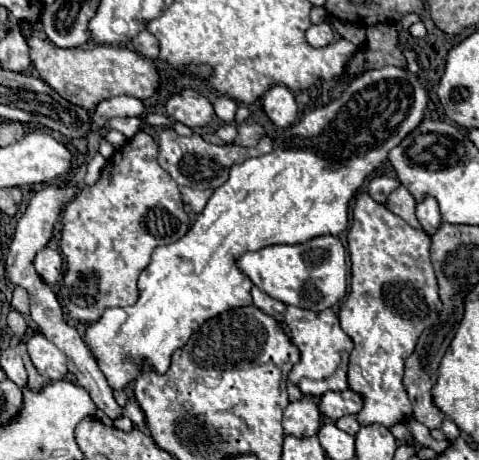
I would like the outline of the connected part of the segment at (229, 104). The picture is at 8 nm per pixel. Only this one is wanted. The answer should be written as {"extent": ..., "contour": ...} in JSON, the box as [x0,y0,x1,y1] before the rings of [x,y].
{"extent":[214,97,238,123],"contour":[[[218,97],[214,101],[214,109],[216,109],[216,115],[226,121],[226,123],[232,123],[234,121],[234,115],[236,115],[236,109],[238,109],[238,103],[230,97]]]}

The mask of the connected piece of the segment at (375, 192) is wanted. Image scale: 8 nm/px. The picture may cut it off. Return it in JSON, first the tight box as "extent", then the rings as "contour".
{"extent":[368,175,400,203],"contour":[[[386,175],[374,177],[374,179],[370,179],[370,183],[368,183],[368,195],[370,195],[374,201],[378,201],[378,203],[386,203],[388,195],[390,195],[398,185],[400,185],[398,179],[392,179],[392,177],[386,177]]]}

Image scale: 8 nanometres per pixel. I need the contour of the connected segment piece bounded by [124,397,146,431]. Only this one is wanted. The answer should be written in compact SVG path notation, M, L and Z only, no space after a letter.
M134 397L128 399L128 405L124 407L124 415L134 423L134 427L138 427L140 431L146 431L146 427L144 427L144 413L140 411L140 407L138 407Z

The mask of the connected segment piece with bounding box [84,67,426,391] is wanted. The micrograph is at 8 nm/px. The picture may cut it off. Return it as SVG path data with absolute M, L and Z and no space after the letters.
M400 67L372 69L372 71L366 71L366 73L362 73L360 77L356 77L356 79L350 83L350 87L342 93L340 99L334 99L332 103L328 103L328 105L324 105L324 107L320 107L320 109L308 113L306 117L302 117L302 121L298 121L296 125L292 125L292 129L284 131L284 133L274 141L274 151L272 151L272 153L262 155L262 157L252 157L252 159L246 159L244 163L238 163L238 165L230 167L230 177L228 177L228 181L226 181L224 185L220 185L220 187L212 193L212 197L208 199L204 211L198 215L198 219L194 221L194 225L190 227L190 231L188 231L182 239L178 239L176 243L164 245L164 247L156 247L156 249L154 249L150 265L148 265L148 267L140 273L140 277L138 277L138 291L140 291L138 301L136 301L132 307L122 307L122 309L120 309L120 307L114 307L114 309L106 309L106 311L100 315L100 319L98 319L96 323L92 323L92 325L86 329L86 333L84 333L86 347L90 349L92 357L96 359L96 363L98 363L98 367L102 369L104 377L108 379L108 385L110 385L114 391L126 389L126 387L140 375L140 371L142 371L142 367L144 367L146 363L150 363L150 365L156 369L156 373L164 375L164 373L168 371L168 367L170 367L170 357L172 357L172 353L174 353L178 347L184 347L186 341L190 339L190 335L192 335L206 319L212 319L214 315L220 315L220 313L224 313L224 311L228 311L228 309L234 309L234 307L246 307L246 305L250 305L250 303L252 303L252 299L250 299L250 287L246 287L246 285L250 285L250 283L246 283L248 277L236 267L236 259L238 259L242 253L246 253L246 251L258 251L258 249L268 247L268 245L296 245L296 243L306 243L306 241L310 241L310 239L314 239L314 237L320 237L320 235L338 235L338 233L342 233L342 231L348 227L348 203L350 203L350 199L354 197L356 189L364 183L364 179L366 179L376 167L380 167L380 165L386 161L388 151L390 151L392 147L396 147L396 145L422 121L424 109L426 109L426 91L422 89L422 81L420 81L416 75L412 75L408 69L400 69Z

